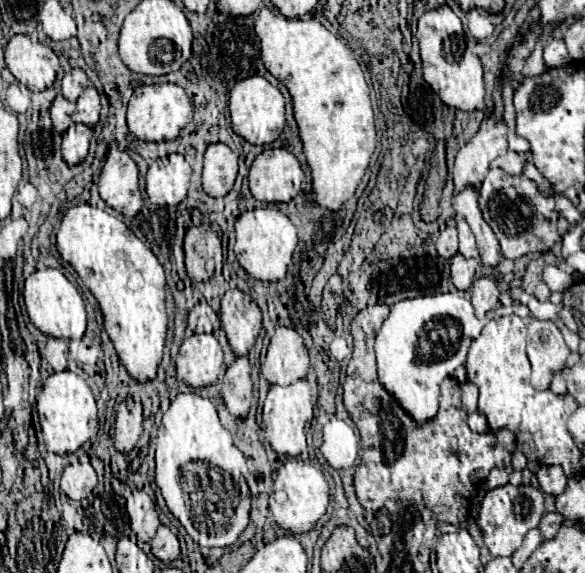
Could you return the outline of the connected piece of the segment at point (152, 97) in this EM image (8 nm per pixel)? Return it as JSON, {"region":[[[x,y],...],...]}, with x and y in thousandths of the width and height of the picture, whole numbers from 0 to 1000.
{"region":[[[260,147],[236,150],[219,178],[219,223],[246,248],[280,248],[301,244],[308,227],[328,209],[328,178],[315,154],[301,147]]]}

